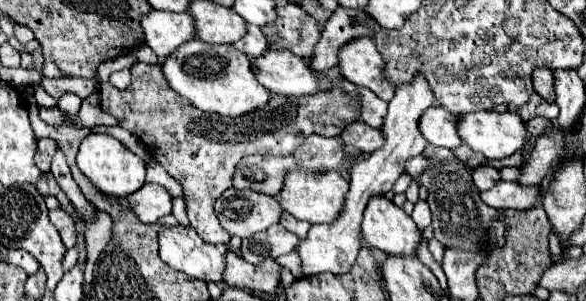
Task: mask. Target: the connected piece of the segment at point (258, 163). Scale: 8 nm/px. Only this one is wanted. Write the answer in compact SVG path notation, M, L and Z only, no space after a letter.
M250 155L244 157L234 173L234 189L252 189L278 197L286 173L298 169L296 159L290 157L262 157Z

